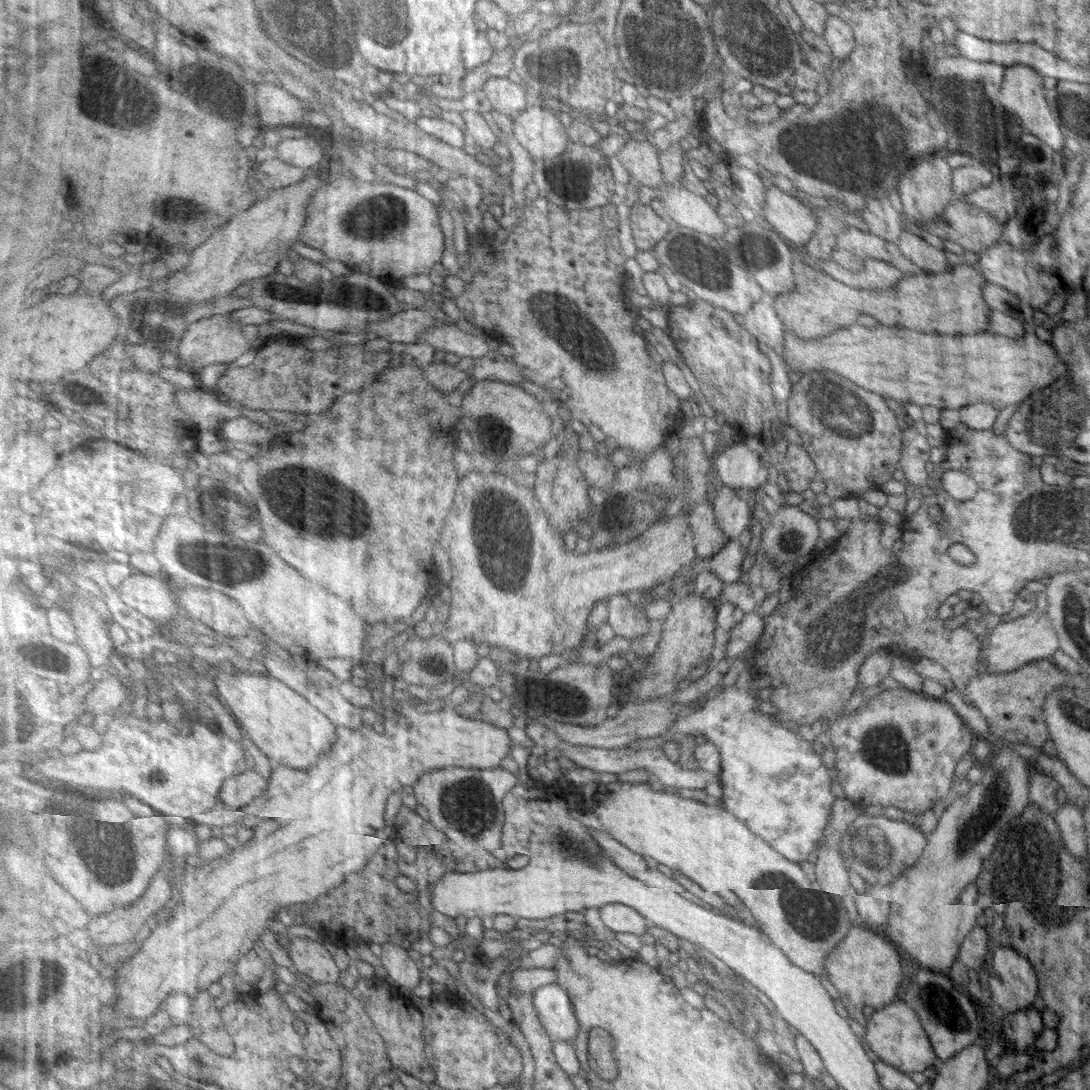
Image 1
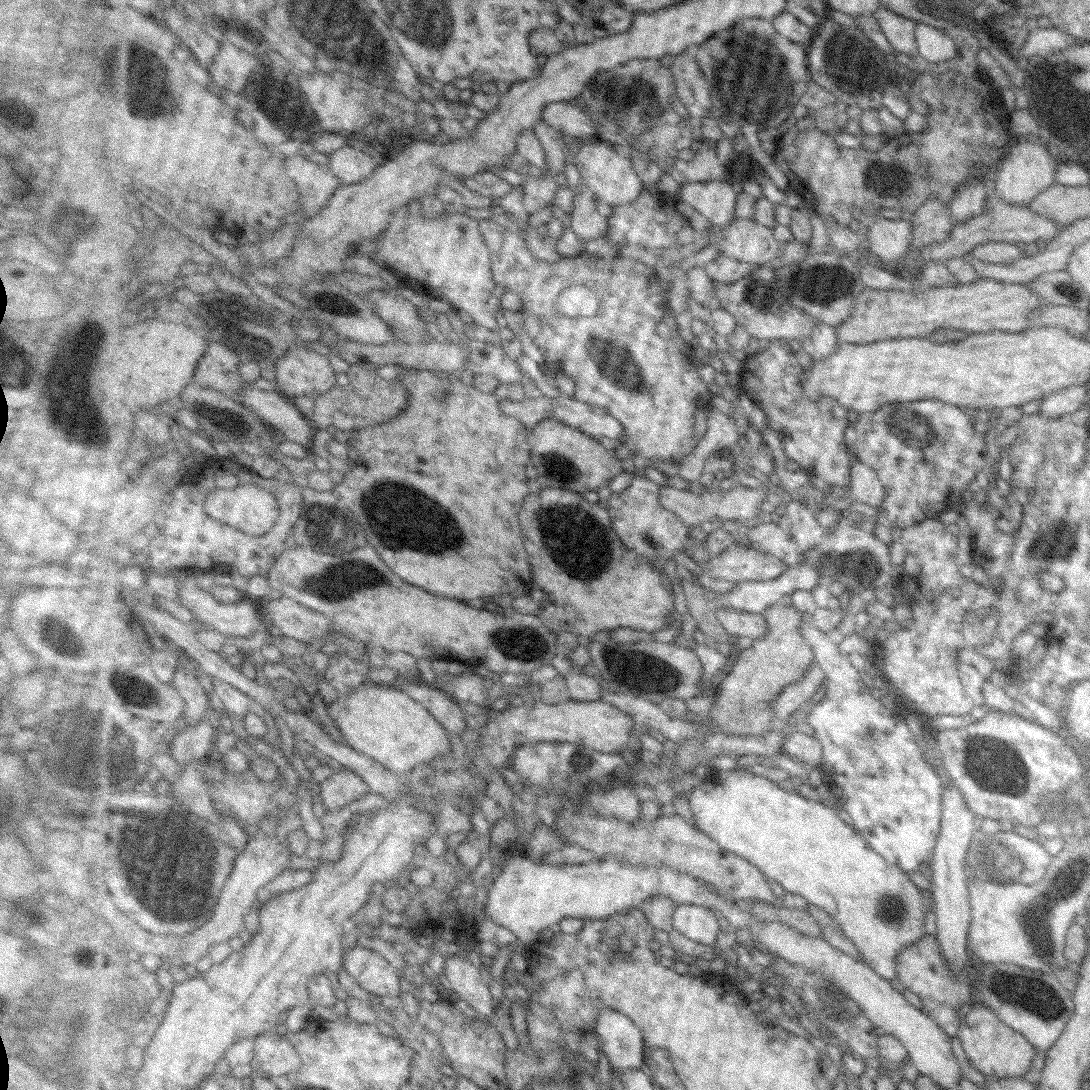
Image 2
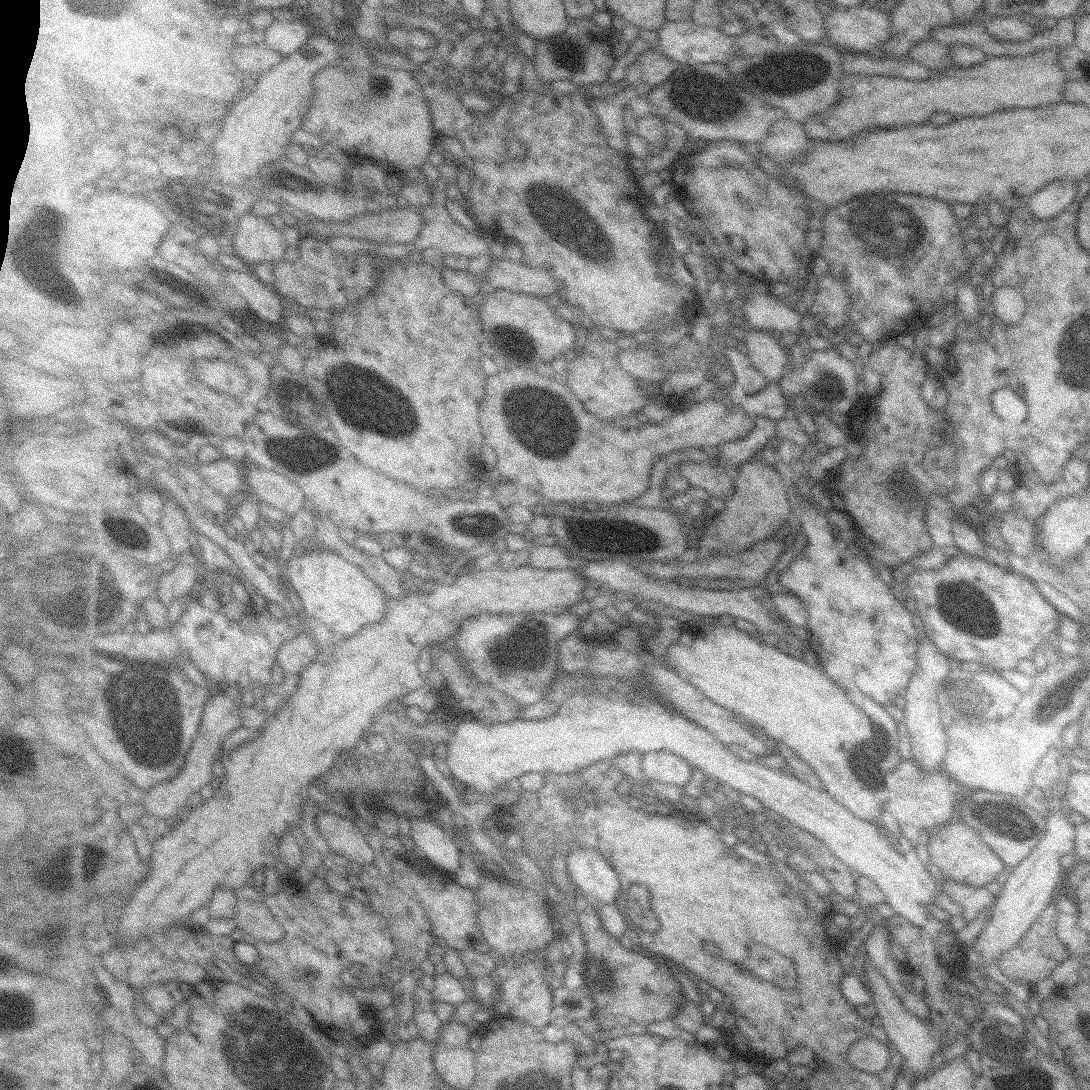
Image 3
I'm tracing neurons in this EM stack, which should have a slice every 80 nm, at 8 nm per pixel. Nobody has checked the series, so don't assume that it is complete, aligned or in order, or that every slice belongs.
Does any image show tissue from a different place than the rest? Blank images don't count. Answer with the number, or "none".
none

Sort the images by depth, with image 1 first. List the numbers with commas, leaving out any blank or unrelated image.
1, 3, 2

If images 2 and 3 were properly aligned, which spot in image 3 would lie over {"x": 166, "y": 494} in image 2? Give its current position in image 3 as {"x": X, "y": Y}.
{"x": 147, "y": 355}

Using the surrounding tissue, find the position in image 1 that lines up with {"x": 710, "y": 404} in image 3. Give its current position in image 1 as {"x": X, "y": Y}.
{"x": 662, "y": 531}

